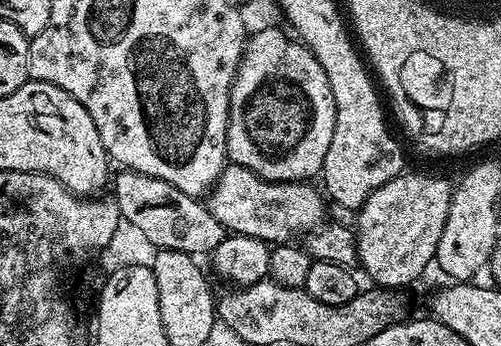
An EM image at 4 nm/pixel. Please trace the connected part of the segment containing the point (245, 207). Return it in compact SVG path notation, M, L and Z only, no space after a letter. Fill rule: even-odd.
M228 163L225 164L222 175L208 190L206 204L210 215L214 215L214 219L218 219L218 223L222 223L229 234L250 235L269 243L288 243L293 239L303 238L305 233L325 220L326 201L321 190L317 186L316 189L308 181L267 181L246 167Z

